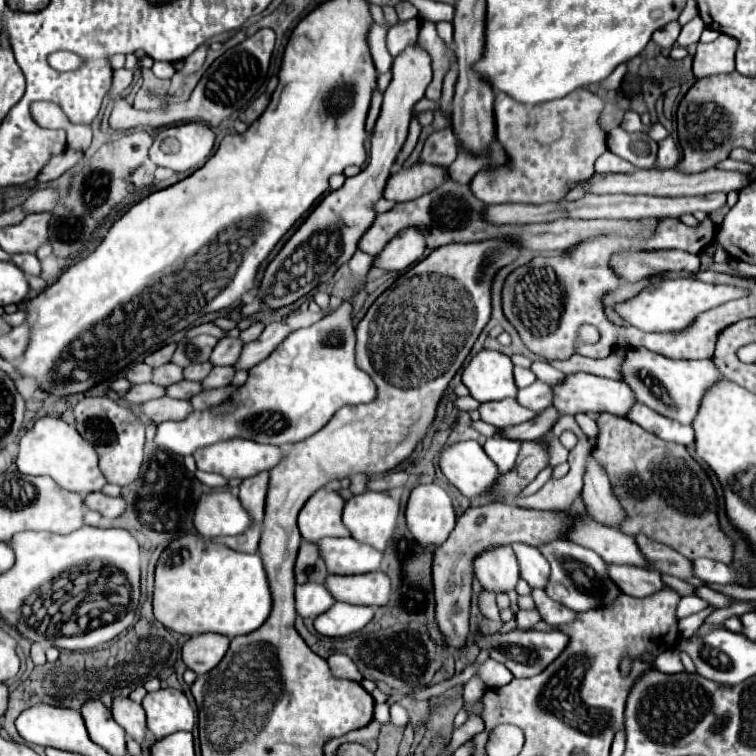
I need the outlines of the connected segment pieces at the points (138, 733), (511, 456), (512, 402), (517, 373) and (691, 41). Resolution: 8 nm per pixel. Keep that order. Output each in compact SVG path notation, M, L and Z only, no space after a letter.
M116 697L112 703L112 715L130 739L134 739L136 743L142 743L146 739L148 727L146 727L146 713L142 705L134 703L128 697Z
M490 437L484 443L484 451L498 465L498 469L502 469L500 473L508 473L512 471L516 457L520 453L520 441L508 437Z
M502 399L502 401L482 403L480 415L482 415L482 421L486 421L498 429L506 429L506 427L520 425L524 421L530 421L536 413L518 405L516 399Z
M514 367L514 379L516 379L516 385L522 389L522 387L528 387L530 383L536 381L534 373L526 367Z
M694 17L690 23L686 23L682 27L682 33L678 37L678 45L680 47L692 47L692 45L696 45L700 41L700 35L702 35L704 27L706 27L704 21L700 17Z

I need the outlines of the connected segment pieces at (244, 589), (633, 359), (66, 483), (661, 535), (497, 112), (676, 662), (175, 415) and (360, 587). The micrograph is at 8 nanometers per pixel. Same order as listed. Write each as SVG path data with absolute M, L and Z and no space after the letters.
M184 535L170 543L156 565L154 617L176 633L246 635L264 625L270 609L270 585L258 553L240 553L210 539Z
M630 347L626 351L626 361L622 363L622 373L624 381L632 387L636 393L636 399L650 409L658 411L664 417L670 417L682 425L690 425L694 417L698 415L702 397L706 395L706 389L714 387L714 383L726 379L716 363L712 359L702 359L702 361L674 361L664 355L652 353L644 347Z
M40 417L34 427L22 435L16 465L20 473L50 475L60 487L82 495L102 491L102 487L106 485L106 477L98 467L98 455L94 453L94 447L86 439L82 439L72 425L54 417Z
M602 413L596 423L600 435L592 455L602 461L612 481L614 495L628 513L628 519L620 529L630 535L644 533L690 559L706 557L732 563L734 541L720 527L716 489L704 467L688 453L688 449L646 433L626 417Z
M576 89L574 93L542 103L536 107L526 107L516 101L512 101L508 95L498 93L494 101L494 119L496 119L496 139L504 145L508 153L508 161L512 169L506 165L502 167L490 167L486 171L476 173L476 177L470 181L470 189L474 197L484 201L486 205L496 205L496 203L550 203L550 201L560 201L566 195L566 185L570 181L584 181L594 175L594 161L598 155L606 151L606 131L598 123L600 111L604 109L604 101L586 91L586 89Z
M668 649L664 653L660 653L654 661L654 667L658 671L664 671L664 673L680 673L684 667L680 663L680 655L678 655L678 649Z
M160 397L154 401L148 401L140 407L140 411L152 419L154 423L162 423L162 421L178 421L188 417L188 413L192 413L192 405L188 399L172 399L172 397Z
M382 571L354 577L328 575L326 587L336 601L346 601L352 605L386 605L390 599L390 577Z

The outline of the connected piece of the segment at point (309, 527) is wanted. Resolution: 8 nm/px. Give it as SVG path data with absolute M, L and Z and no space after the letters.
M318 489L298 515L300 535L312 543L324 537L350 537L350 531L342 523L344 505L346 501L338 493Z

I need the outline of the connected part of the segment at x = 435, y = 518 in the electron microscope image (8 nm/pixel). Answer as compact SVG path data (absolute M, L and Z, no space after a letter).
M436 483L414 487L406 505L406 523L422 545L442 545L456 525L448 491Z

